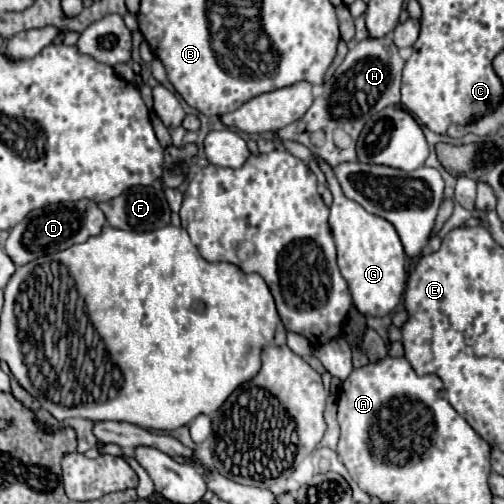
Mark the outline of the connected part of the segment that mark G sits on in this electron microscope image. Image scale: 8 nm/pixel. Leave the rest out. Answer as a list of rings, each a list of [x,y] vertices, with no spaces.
[[[315,156],[333,196],[329,224],[331,224],[335,244],[337,244],[337,264],[339,264],[343,278],[349,284],[353,304],[363,316],[383,318],[397,308],[405,292],[405,278],[407,278],[405,250],[399,240],[399,234],[391,222],[375,214],[369,214],[361,204],[345,198],[331,166],[322,158]]]

